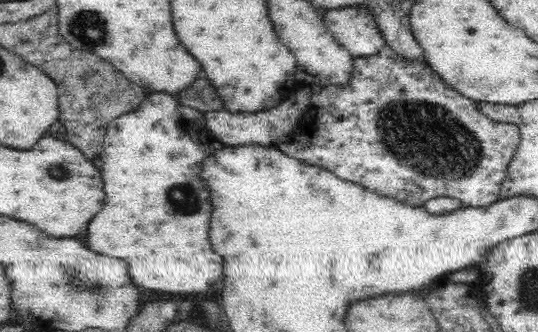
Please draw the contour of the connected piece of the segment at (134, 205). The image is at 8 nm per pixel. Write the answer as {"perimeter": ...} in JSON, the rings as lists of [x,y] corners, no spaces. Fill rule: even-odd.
{"perimeter":[[[149,93],[146,99],[141,103],[139,109],[127,112],[127,115],[120,115],[114,119],[108,126],[106,135],[104,136],[103,153],[101,153],[101,161],[103,161],[103,189],[105,189],[105,203],[103,209],[95,215],[95,219],[91,219],[89,229],[87,229],[87,245],[91,247],[91,251],[97,251],[101,255],[111,255],[117,259],[123,259],[129,265],[131,271],[131,279],[135,285],[141,285],[145,289],[155,289],[155,291],[165,291],[165,293],[201,293],[207,291],[217,279],[223,277],[223,257],[219,257],[217,253],[213,253],[209,249],[209,223],[211,223],[211,193],[207,183],[201,179],[201,171],[197,169],[197,165],[213,155],[215,151],[227,147],[219,140],[215,140],[211,136],[211,132],[206,128],[204,120],[205,113],[195,111],[191,107],[185,107],[181,103],[177,103],[177,97],[169,95],[169,93]]]}

